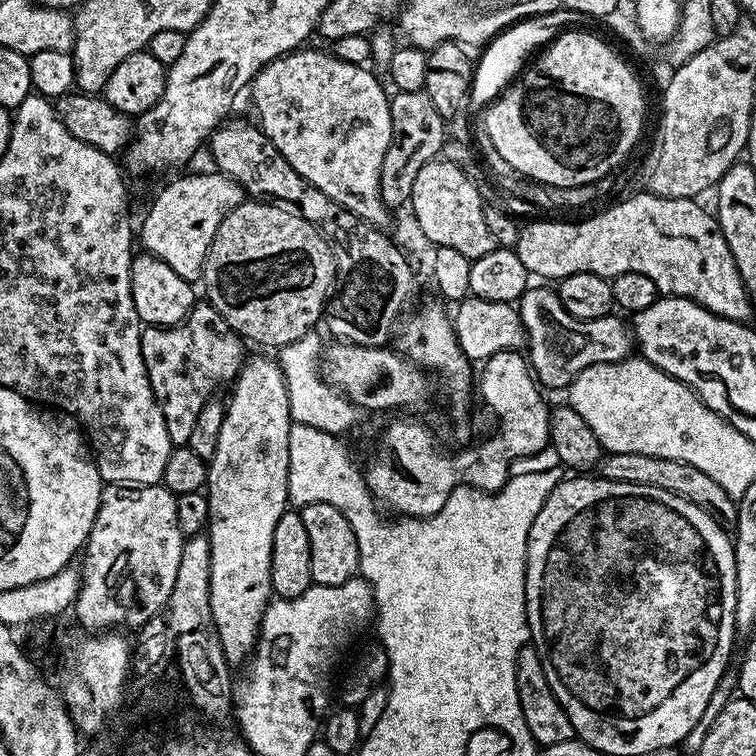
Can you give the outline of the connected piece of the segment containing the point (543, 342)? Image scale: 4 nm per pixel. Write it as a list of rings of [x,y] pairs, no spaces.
[[[530,286],[520,296],[518,301],[520,321],[526,337],[526,359],[539,383],[545,389],[567,389],[573,378],[586,366],[602,362],[619,362],[629,359],[634,348],[634,338],[629,327],[619,320],[619,315],[613,314],[579,320],[574,318],[562,306],[559,295],[548,288]]]

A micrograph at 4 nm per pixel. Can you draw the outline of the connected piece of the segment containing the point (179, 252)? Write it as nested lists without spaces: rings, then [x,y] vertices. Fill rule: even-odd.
[[[219,170],[211,171],[200,172],[197,176],[180,176],[170,181],[157,194],[156,201],[144,216],[144,225],[138,228],[139,243],[140,240],[144,243],[143,251],[166,262],[174,274],[189,282],[201,279],[204,260],[208,257],[222,218],[226,218],[226,214],[233,212],[246,199],[241,184]]]

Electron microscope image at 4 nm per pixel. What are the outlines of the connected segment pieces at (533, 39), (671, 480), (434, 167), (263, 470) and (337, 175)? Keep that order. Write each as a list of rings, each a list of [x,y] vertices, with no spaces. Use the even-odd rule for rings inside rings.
[[[557,10],[525,18],[505,28],[500,35],[488,41],[486,47],[481,51],[485,52],[481,54],[480,60],[478,56],[478,63],[475,65],[472,78],[471,107],[481,107],[480,109],[483,109],[491,104],[520,75],[522,69],[529,63],[533,53],[551,44],[561,32],[579,29],[581,24],[582,17],[577,12]]]
[[[611,452],[600,460],[596,470],[603,480],[654,486],[656,489],[664,489],[676,496],[686,498],[692,505],[710,514],[724,531],[730,532],[736,527],[738,506],[735,499],[726,494],[726,490],[723,490],[714,478],[710,478],[705,471],[698,470],[696,466],[690,466],[689,463],[678,462],[676,459],[658,458],[656,455]]]
[[[437,158],[422,170],[418,170],[418,178],[414,178],[414,194],[410,201],[410,209],[416,215],[416,224],[420,232],[432,243],[441,248],[450,246],[450,250],[458,250],[466,254],[470,261],[482,258],[482,254],[490,254],[497,248],[490,229],[486,227],[485,197],[480,195],[478,186],[458,170],[449,160]]]
[[[256,356],[252,360],[251,357],[241,368],[240,375],[236,377],[230,391],[232,391],[232,397],[227,397],[222,431],[218,434],[218,450],[214,452],[214,458],[208,464],[206,535],[210,542],[210,610],[214,614],[214,626],[220,635],[220,645],[224,651],[224,657],[228,660],[229,665],[237,666],[236,664],[240,663],[243,665],[251,657],[256,646],[256,637],[260,635],[260,620],[274,596],[270,582],[270,546],[274,542],[274,526],[278,526],[278,518],[282,518],[282,514],[289,511],[290,508],[288,502],[288,443],[293,420],[287,400],[287,384],[284,381],[283,371],[275,359],[267,360],[264,356]]]
[[[308,47],[270,61],[252,79],[250,93],[256,107],[255,119],[266,138],[278,146],[278,154],[282,154],[282,158],[286,158],[286,162],[290,162],[290,166],[310,182],[310,186],[318,186],[326,198],[338,202],[338,206],[350,210],[367,224],[384,226],[390,210],[380,197],[380,175],[382,158],[386,158],[386,150],[392,141],[389,93],[384,93],[381,77],[376,72],[340,60],[331,51],[315,52]]]

